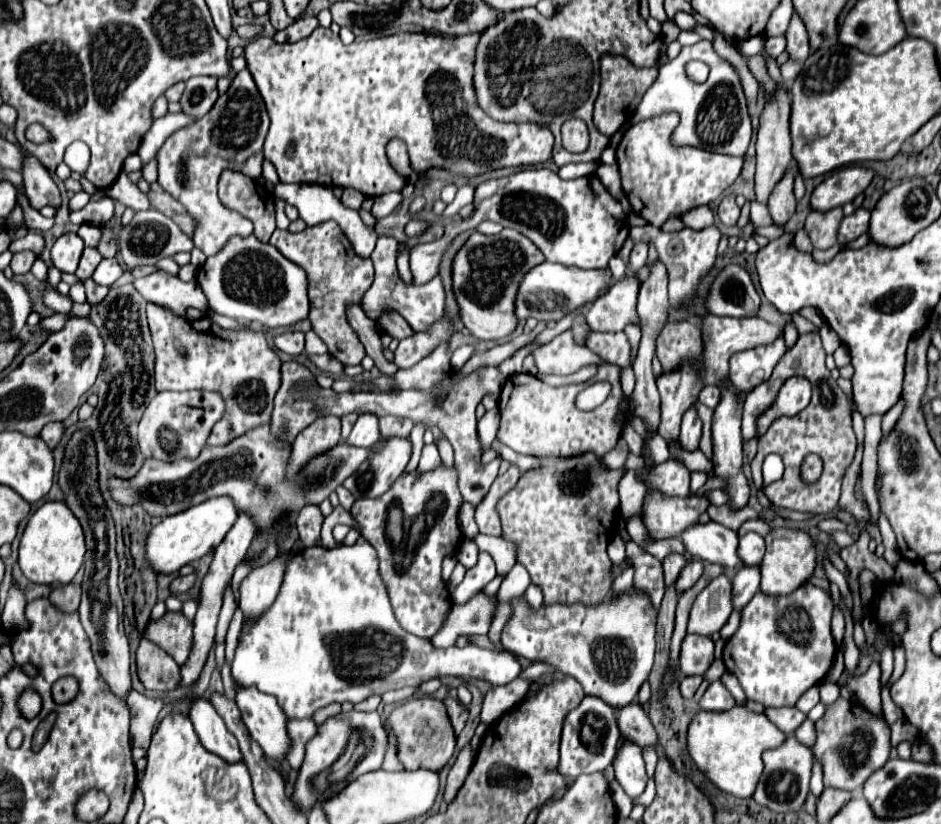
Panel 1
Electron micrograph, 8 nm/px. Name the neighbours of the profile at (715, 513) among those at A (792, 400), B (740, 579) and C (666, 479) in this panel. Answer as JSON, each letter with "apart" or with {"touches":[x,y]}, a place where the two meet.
{"A":"apart","B":"apart","C":"apart"}

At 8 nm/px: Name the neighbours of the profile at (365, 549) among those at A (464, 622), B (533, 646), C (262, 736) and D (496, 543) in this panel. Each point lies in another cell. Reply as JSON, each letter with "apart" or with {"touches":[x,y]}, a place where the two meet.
{"A":{"touches":[440,647]},"B":{"touches":[511,651]},"C":{"touches":[266,694]},"D":"apart"}

